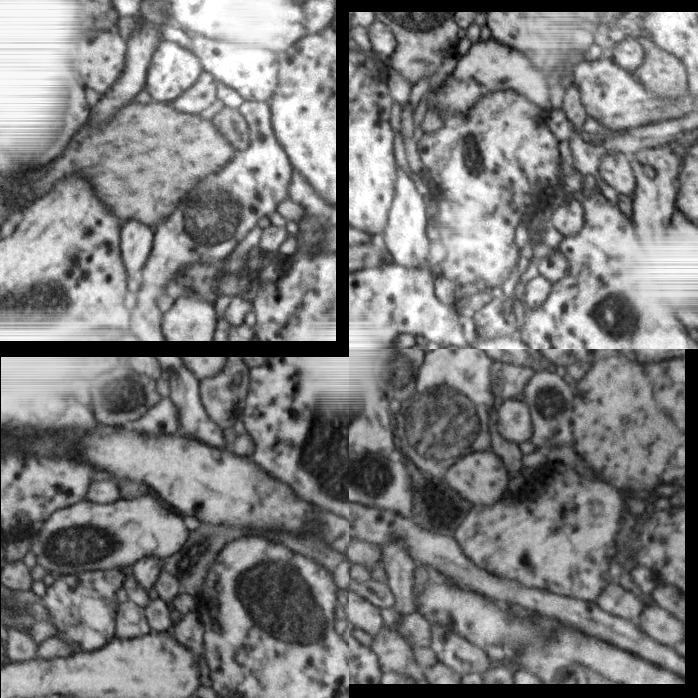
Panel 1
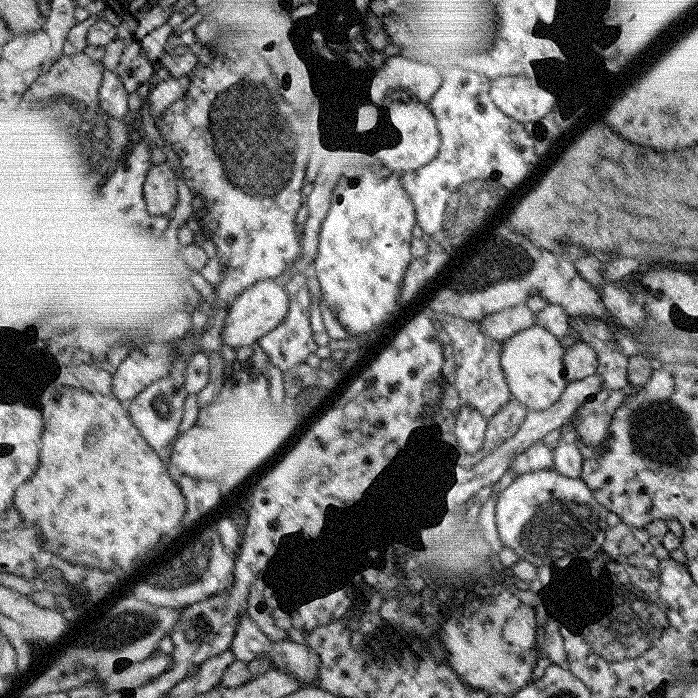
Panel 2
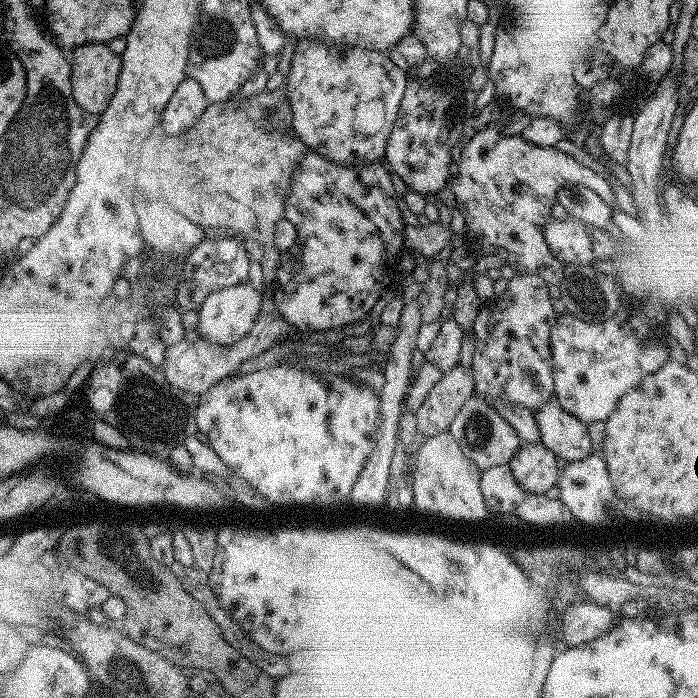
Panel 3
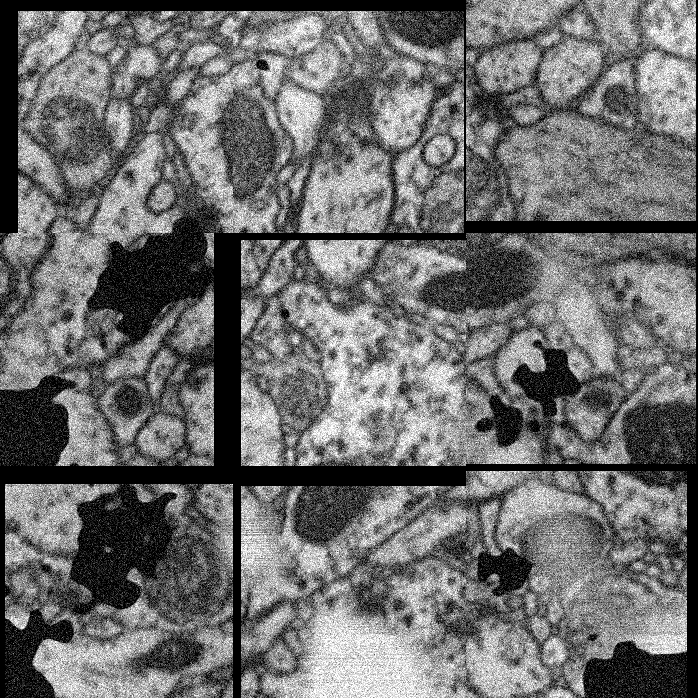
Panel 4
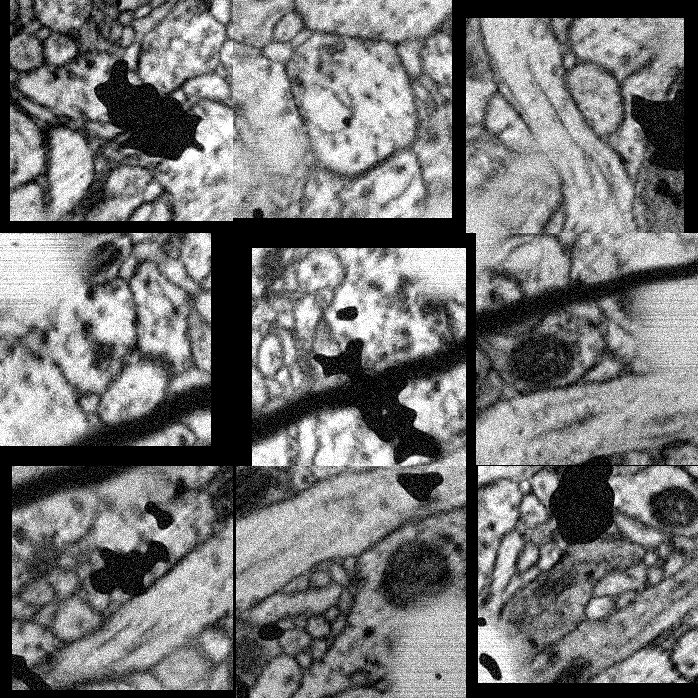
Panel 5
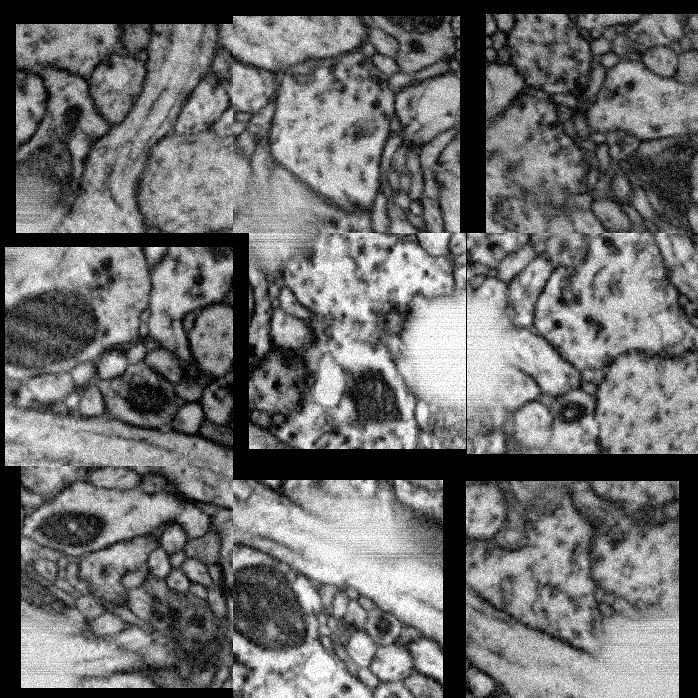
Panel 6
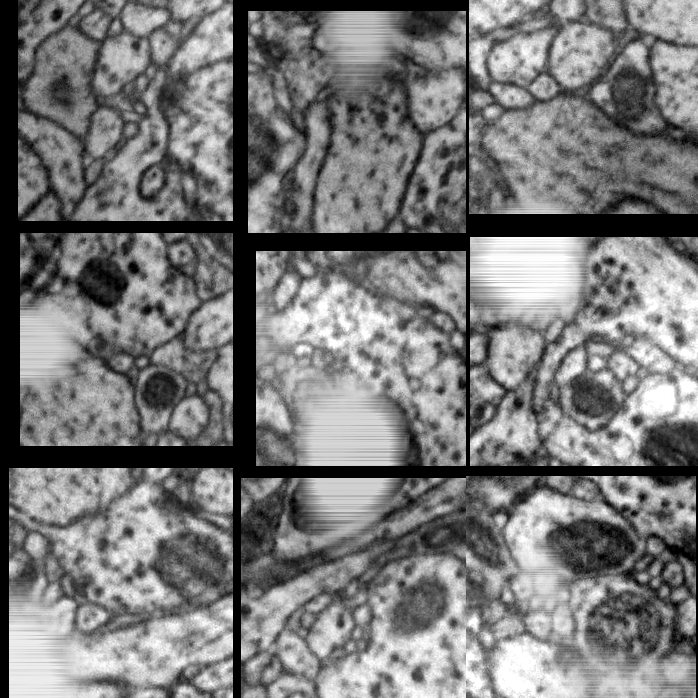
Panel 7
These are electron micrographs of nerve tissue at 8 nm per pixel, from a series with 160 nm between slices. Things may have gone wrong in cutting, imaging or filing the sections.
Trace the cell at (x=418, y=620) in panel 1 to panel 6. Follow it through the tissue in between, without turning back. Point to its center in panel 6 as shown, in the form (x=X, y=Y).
(x=391, y=663)

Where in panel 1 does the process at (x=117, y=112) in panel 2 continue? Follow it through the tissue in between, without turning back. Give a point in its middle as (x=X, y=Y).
(x=613, y=169)

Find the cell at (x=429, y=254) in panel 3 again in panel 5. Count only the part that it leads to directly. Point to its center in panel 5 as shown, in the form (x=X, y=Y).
(x=322, y=268)

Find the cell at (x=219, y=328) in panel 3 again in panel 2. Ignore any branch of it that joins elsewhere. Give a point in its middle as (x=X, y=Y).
(x=534, y=362)

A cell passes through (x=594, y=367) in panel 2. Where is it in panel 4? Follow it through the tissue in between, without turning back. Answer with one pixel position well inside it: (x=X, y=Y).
(x=576, y=367)

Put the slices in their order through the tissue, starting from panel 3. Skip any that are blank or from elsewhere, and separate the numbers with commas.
3, 5, 6, 1, 7, 4, 2

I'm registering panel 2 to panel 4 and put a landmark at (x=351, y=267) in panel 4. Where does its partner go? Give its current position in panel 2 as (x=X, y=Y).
(x=360, y=277)

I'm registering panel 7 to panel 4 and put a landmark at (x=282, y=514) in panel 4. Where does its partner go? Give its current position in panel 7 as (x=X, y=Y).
(x=282, y=506)

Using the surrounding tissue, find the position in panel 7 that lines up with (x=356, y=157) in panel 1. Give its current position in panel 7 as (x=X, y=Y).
(x=355, y=157)

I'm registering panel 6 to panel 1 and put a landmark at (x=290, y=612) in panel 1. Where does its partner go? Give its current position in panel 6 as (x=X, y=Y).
(x=268, y=618)

